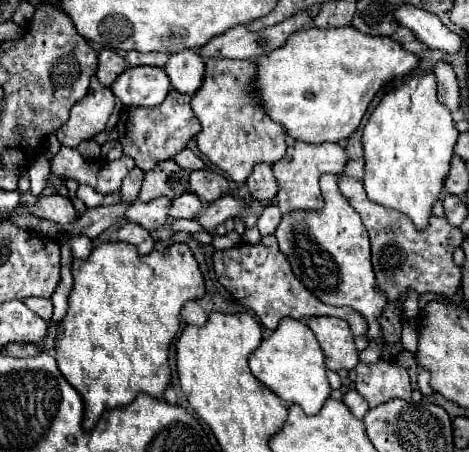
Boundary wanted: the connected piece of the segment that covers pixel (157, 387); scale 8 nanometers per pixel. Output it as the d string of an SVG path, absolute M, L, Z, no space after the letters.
M104 242L104 244L98 244L92 254L86 258L86 260L74 260L72 264L72 274L74 274L74 290L68 298L68 312L66 316L58 322L58 334L56 334L56 362L58 362L58 368L60 372L64 374L64 378L80 392L82 400L84 400L84 430L92 430L96 426L96 422L100 420L100 416L106 412L106 410L112 410L112 408L120 408L120 406L126 406L130 404L140 392L146 392L154 398L162 398L162 392L164 388L168 386L170 382L170 366L168 366L168 348L170 348L170 342L174 340L178 328L180 328L180 310L184 306L184 302L188 300L196 300L204 294L204 278L202 278L202 272L198 268L198 262L190 250L190 246L186 244L172 244L168 246L164 252L158 252L158 250L152 250L152 254L146 254L146 256L140 256L136 254L136 246L128 246L128 242Z

